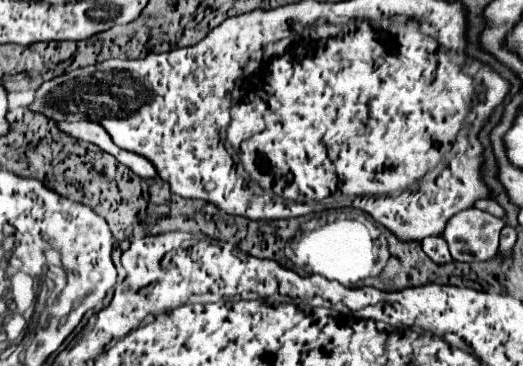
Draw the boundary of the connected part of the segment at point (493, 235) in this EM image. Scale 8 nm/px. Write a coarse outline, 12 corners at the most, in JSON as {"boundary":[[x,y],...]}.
{"boundary":[[469,208],[443,238],[457,262],[489,260],[505,222]]}

